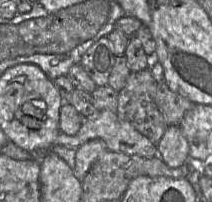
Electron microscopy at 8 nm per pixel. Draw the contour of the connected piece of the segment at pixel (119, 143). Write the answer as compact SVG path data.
M106 109L93 117L85 118L80 130L75 135L69 136L60 132L54 145L77 149L93 139L103 140L106 149L112 152L129 156L136 155L146 159L158 156L154 144L128 122L122 120L116 112Z

